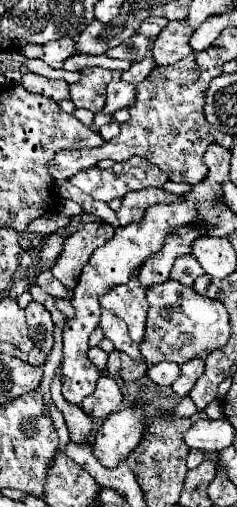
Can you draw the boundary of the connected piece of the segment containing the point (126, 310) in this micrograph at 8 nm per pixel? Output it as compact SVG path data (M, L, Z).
M137 272L129 278L127 284L117 284L117 288L111 288L101 296L101 306L115 312L119 318L123 318L129 326L131 338L139 344L145 336L145 316L147 316L147 288L141 288L137 284Z

